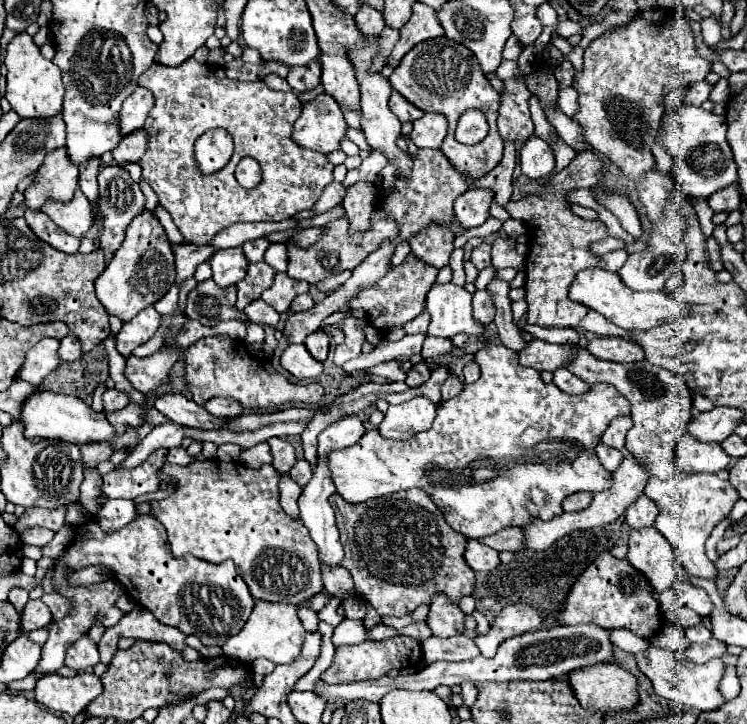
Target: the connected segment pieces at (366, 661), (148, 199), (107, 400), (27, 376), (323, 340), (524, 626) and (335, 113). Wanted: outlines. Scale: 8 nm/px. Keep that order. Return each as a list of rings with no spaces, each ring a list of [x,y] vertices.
[[[397,635],[397,637],[391,637],[391,639],[383,639],[383,641],[363,641],[359,645],[337,647],[333,663],[327,671],[323,671],[321,679],[329,685],[333,685],[333,683],[353,683],[353,681],[365,681],[365,679],[379,679],[391,669],[417,667],[421,661],[423,661],[421,643],[413,637]]]
[[[141,181],[141,191],[145,193],[145,209],[149,209],[151,213],[155,213],[155,207],[157,207],[157,195],[155,195],[155,191],[149,187],[147,181]]]
[[[107,389],[103,393],[103,405],[105,405],[105,411],[123,409],[129,405],[129,395],[123,391],[117,391],[117,389]]]
[[[41,339],[35,347],[31,347],[25,353],[25,363],[21,365],[21,371],[17,373],[23,381],[31,385],[41,385],[41,381],[59,365],[57,359],[59,341],[57,339]]]
[[[315,331],[305,339],[305,347],[309,349],[309,353],[317,359],[317,361],[325,361],[327,353],[329,353],[329,335],[325,331]]]
[[[527,603],[507,605],[505,609],[499,611],[495,621],[491,623],[489,633],[487,635],[477,635],[475,643],[481,649],[483,657],[491,659],[505,639],[523,635],[527,631],[535,631],[541,625],[543,625],[541,615],[533,607],[529,607]]]
[[[321,93],[313,101],[303,105],[301,117],[293,127],[293,141],[319,153],[331,153],[339,149],[345,131],[347,123],[337,101]]]

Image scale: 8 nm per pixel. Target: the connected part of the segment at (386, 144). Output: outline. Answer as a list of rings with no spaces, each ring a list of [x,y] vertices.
[[[363,37],[363,47],[351,51],[351,59],[353,59],[355,67],[357,67],[357,79],[359,79],[359,85],[361,85],[361,129],[363,129],[363,135],[367,139],[367,145],[373,151],[383,153],[389,161],[397,163],[397,173],[395,175],[403,177],[403,179],[409,179],[411,167],[413,167],[411,163],[413,161],[411,161],[411,157],[409,157],[407,151],[403,151],[403,149],[397,147],[397,139],[401,135],[401,121],[389,111],[389,105],[387,105],[393,87],[391,87],[391,83],[381,73],[377,73],[377,75],[369,75],[367,73],[369,67],[371,67],[371,63],[373,63],[373,57],[377,53],[377,39],[379,37],[375,37],[371,41],[371,45],[367,45],[367,37]]]

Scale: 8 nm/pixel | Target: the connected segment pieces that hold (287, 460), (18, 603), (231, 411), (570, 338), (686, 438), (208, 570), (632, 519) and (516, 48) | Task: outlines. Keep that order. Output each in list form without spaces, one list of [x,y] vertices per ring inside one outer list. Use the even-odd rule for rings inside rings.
[[[272,437],[267,440],[270,445],[273,463],[272,466],[279,473],[289,473],[295,465],[295,451],[293,445],[285,439]]]
[[[13,587],[13,589],[9,591],[7,601],[21,613],[21,611],[25,609],[25,603],[29,601],[29,593],[27,593],[25,589],[21,589],[21,587]]]
[[[215,397],[207,401],[205,409],[217,417],[229,417],[229,419],[243,415],[243,407],[237,405],[235,399],[227,399],[227,397]]]
[[[523,325],[523,331],[533,335],[533,339],[545,341],[545,343],[577,343],[579,335],[573,329],[545,329],[535,325]]]
[[[683,435],[675,445],[675,459],[685,473],[717,473],[731,461],[719,443],[701,443],[691,435]]]
[[[139,515],[137,519],[133,519],[133,523],[125,525],[121,531],[115,533],[103,533],[95,521],[89,521],[79,527],[73,543],[65,549],[59,561],[69,565],[73,571],[79,571],[89,565],[109,567],[115,573],[115,577],[125,585],[127,593],[135,599],[137,605],[153,613],[159,623],[177,627],[185,635],[199,637],[203,645],[223,645],[231,635],[237,635],[241,631],[241,627],[247,623],[253,611],[253,597],[245,587],[245,581],[237,575],[233,561],[215,565],[205,563],[203,559],[195,559],[193,555],[185,555],[181,559],[173,557],[173,553],[169,551],[169,543],[165,539],[165,527],[153,515]],[[193,601],[199,601],[209,615],[197,615],[193,609]]]
[[[641,495],[629,511],[625,511],[625,521],[629,523],[631,529],[641,529],[641,527],[651,527],[657,517],[657,507],[651,503],[647,495]]]
[[[511,35],[511,39],[505,43],[505,49],[503,49],[503,57],[505,59],[517,59],[519,55],[521,55],[521,51],[523,51],[523,45],[521,45],[521,41],[515,37],[515,35]]]

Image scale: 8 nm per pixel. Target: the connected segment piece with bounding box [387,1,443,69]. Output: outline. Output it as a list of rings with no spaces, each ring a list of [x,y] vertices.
[[[417,1],[417,3],[413,3],[411,19],[403,25],[403,29],[399,33],[401,33],[401,37],[399,37],[397,45],[393,47],[393,53],[387,57],[387,65],[393,69],[399,65],[399,61],[403,59],[403,55],[407,51],[411,51],[421,41],[441,37],[443,29],[435,17],[435,11],[431,7],[425,7],[425,3]]]

